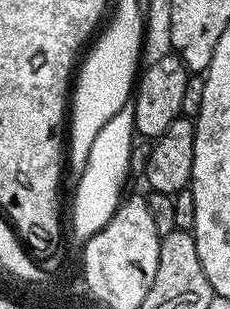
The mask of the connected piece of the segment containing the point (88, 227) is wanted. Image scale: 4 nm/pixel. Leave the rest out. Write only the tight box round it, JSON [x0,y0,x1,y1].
[71,104,136,240]

